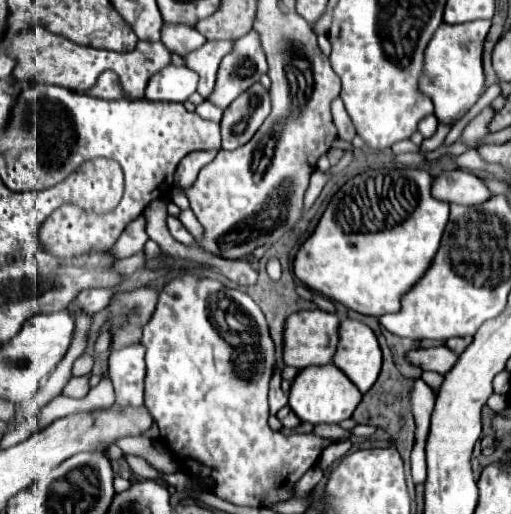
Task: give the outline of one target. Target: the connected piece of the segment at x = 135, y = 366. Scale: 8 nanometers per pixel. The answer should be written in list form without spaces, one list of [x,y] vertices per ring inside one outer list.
[[[139,341],[115,349],[109,357],[109,375],[115,387],[115,405],[141,407],[145,379],[145,345]]]

